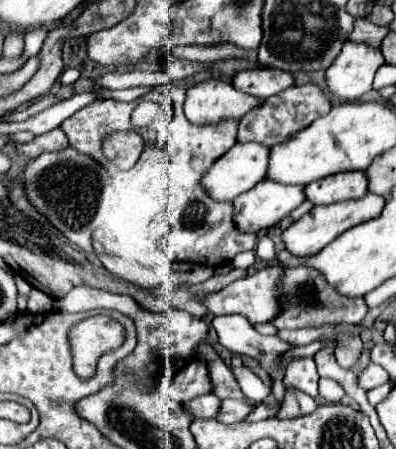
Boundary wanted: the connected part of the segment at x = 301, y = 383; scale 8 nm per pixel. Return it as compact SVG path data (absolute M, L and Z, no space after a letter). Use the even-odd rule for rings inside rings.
M294 358L286 366L286 376L284 384L298 388L312 398L318 396L318 372L316 372L316 362L314 358Z

